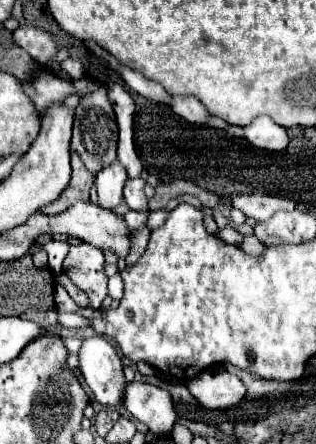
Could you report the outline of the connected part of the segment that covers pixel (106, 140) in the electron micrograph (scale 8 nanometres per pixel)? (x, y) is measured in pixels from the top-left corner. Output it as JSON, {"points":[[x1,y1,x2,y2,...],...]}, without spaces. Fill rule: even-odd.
{"points":[[99,87,97,91,93,91,91,95,83,97,75,109,75,121,73,121,73,139,71,139,71,149,75,149,85,167,93,173,97,173,99,169,103,169,103,165,109,165,111,161,115,161,115,153,117,153,117,121,115,121,115,113,113,107,107,99,107,91,105,87]]}

